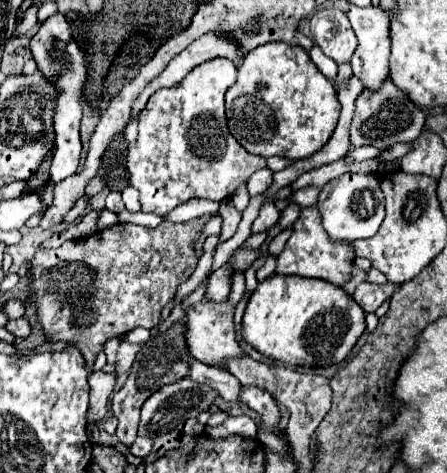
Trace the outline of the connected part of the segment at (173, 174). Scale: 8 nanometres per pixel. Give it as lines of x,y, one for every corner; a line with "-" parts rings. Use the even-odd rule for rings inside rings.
212,59
192,69
178,85
170,89
158,89
138,117
138,139
128,145
126,169
130,185
140,193
140,205
144,213
168,215
174,207
190,199
224,201
234,195
240,183
246,183
250,175
266,167
264,157
250,155
230,135
224,115
224,93
236,81
236,67
230,59

